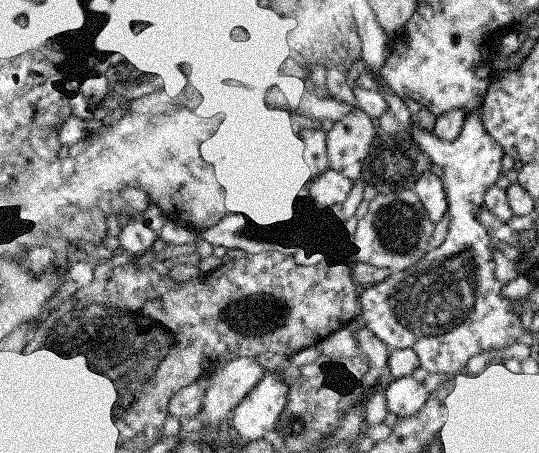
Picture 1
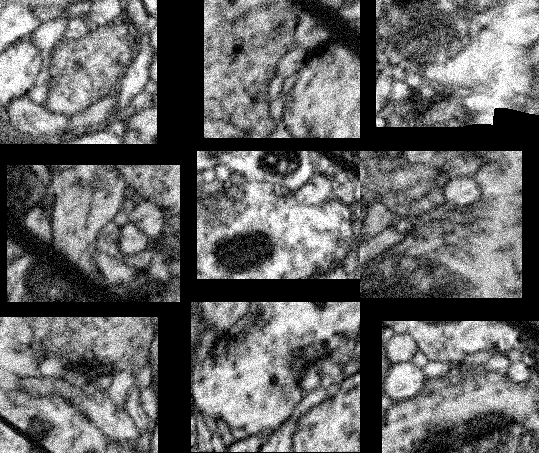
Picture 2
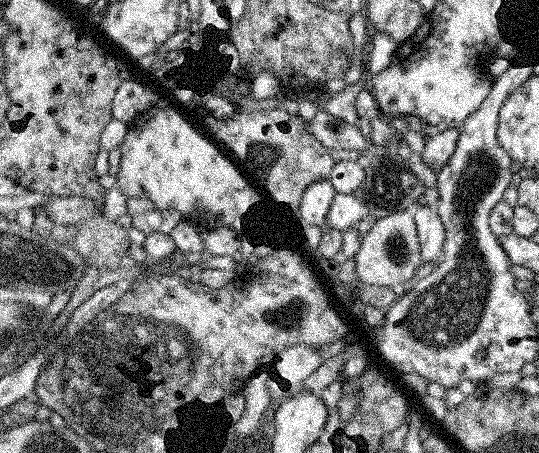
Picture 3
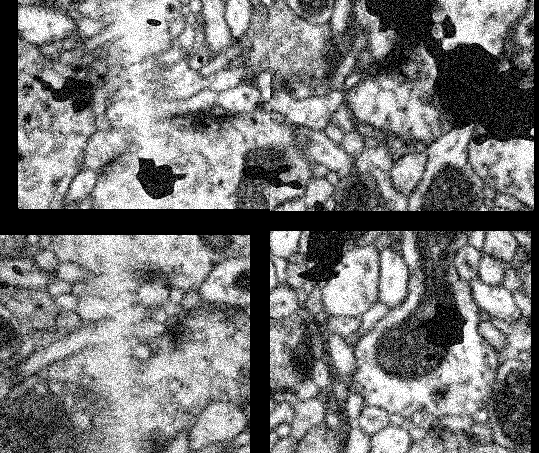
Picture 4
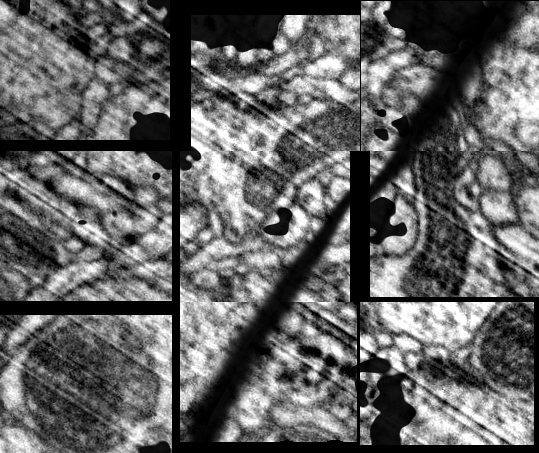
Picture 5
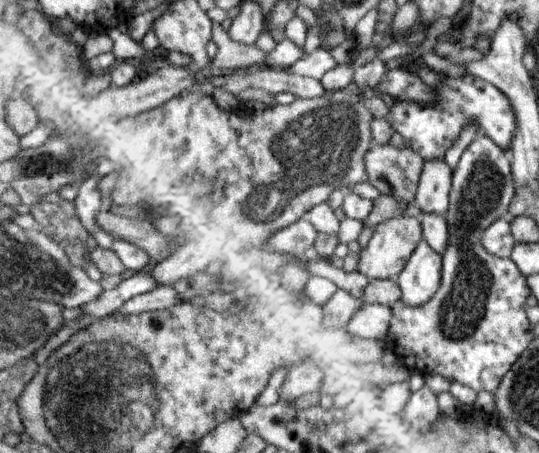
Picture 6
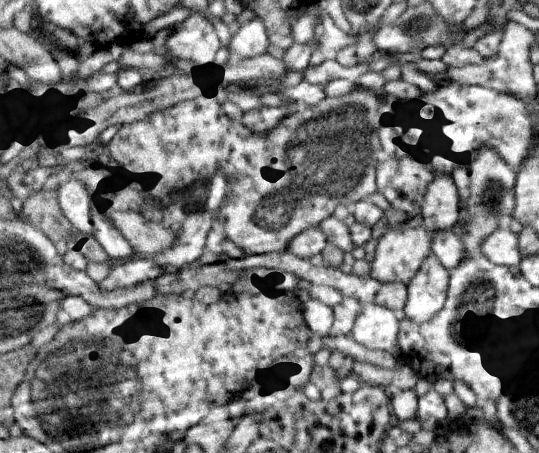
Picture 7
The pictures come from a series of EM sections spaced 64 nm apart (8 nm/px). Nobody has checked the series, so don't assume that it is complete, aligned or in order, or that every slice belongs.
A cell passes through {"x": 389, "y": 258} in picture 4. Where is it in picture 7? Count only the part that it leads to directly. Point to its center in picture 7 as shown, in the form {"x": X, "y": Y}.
{"x": 428, "y": 291}

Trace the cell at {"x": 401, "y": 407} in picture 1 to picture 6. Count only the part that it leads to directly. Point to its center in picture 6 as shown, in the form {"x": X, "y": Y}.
{"x": 422, "y": 410}

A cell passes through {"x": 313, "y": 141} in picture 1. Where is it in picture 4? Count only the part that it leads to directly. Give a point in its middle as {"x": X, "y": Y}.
{"x": 284, "y": 240}

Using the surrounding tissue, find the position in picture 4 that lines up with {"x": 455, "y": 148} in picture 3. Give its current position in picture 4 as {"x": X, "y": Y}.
{"x": 428, "y": 169}

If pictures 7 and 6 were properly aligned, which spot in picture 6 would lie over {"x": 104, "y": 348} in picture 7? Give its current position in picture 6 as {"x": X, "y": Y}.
{"x": 113, "y": 356}

